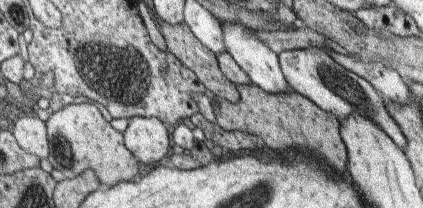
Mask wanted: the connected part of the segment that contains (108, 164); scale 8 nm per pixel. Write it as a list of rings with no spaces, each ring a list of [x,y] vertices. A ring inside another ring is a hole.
[[[89,101],[72,103],[52,112],[45,122],[51,155],[48,160],[65,177],[78,176],[86,169],[96,172],[102,187],[110,188],[122,181],[134,181],[138,177],[138,160],[124,146],[123,133],[118,132],[102,116],[98,106]]]

